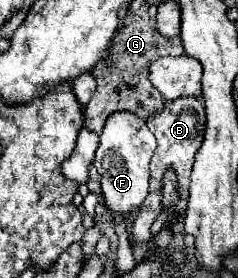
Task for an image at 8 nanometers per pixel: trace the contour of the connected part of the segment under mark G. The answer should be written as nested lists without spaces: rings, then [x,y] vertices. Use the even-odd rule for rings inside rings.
[[[141,19],[141,21],[127,21],[113,37],[113,45],[111,51],[107,53],[107,57],[103,57],[103,61],[99,61],[93,69],[93,77],[97,81],[97,89],[91,97],[91,101],[85,107],[85,125],[89,131],[93,133],[101,133],[105,119],[115,113],[115,111],[133,111],[137,113],[141,119],[149,119],[153,113],[157,113],[159,109],[163,109],[165,99],[161,97],[161,93],[149,83],[149,65],[151,61],[165,57],[165,55],[183,55],[183,45],[179,37],[173,39],[165,39],[163,35],[159,35],[159,31],[155,29],[153,21]]]

